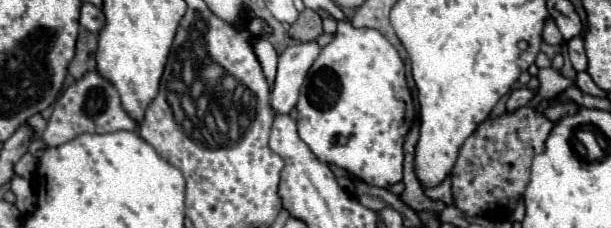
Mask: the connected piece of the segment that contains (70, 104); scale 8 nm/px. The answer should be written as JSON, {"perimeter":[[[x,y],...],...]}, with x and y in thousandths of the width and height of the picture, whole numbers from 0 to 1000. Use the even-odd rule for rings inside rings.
{"perimeter":[[[144,311],[131,355],[118,364],[88,452],[85,513],[79,531],[75,575],[69,583],[69,610],[75,636],[92,645],[101,627],[118,618],[121,601],[134,583],[183,583],[183,575],[223,575],[223,531],[200,478],[196,417],[190,382],[170,346],[160,311]]]}

